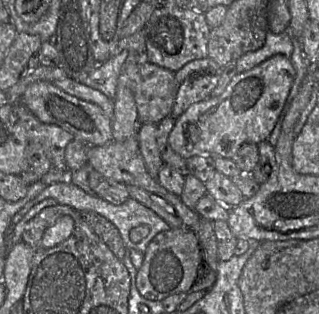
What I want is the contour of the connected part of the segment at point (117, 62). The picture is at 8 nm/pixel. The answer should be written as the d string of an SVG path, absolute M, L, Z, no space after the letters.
M124 49L107 61L99 63L87 78L79 82L100 90L109 98L114 99L122 66L127 60L129 53L127 49Z

